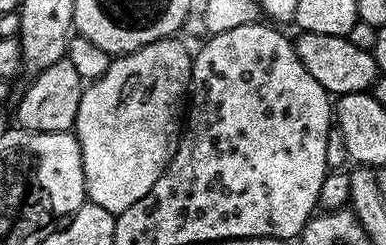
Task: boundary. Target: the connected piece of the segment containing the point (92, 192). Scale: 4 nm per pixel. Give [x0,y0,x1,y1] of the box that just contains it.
[74,38,193,214]

